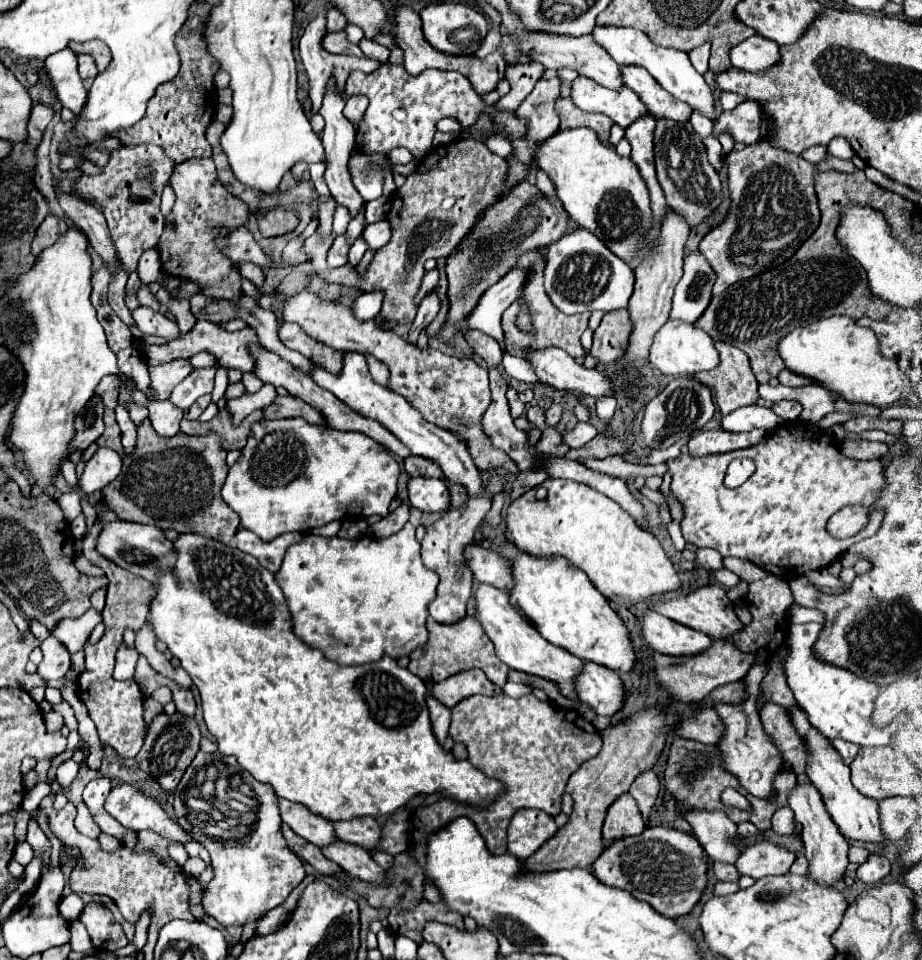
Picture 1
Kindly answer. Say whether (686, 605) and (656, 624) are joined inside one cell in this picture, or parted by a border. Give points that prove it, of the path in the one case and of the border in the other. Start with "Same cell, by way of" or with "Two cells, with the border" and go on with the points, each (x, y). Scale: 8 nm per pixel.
Two cells, with the border (650, 610), (658, 612), (672, 621), (677, 621), (687, 628), (702, 631), (702, 633), (710, 636), (713, 640)

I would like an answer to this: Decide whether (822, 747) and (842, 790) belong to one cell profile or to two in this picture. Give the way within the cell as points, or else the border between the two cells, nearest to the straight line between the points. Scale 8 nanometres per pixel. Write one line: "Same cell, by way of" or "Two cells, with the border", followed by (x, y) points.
Same cell, by way of (843, 789)

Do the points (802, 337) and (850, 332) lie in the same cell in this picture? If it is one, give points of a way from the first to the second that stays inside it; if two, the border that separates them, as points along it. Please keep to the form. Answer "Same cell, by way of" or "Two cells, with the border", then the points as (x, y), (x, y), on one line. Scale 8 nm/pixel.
Same cell, by way of (826, 337)

